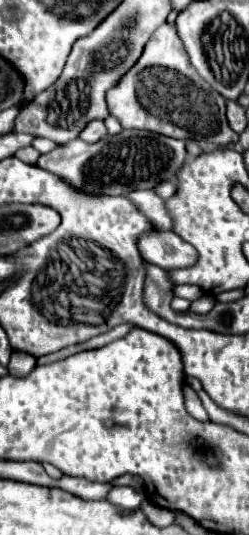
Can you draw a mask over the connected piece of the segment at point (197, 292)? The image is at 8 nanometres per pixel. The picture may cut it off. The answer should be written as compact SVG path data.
M175 285L175 297L183 297L183 299L199 299L201 297L201 289L197 285Z

